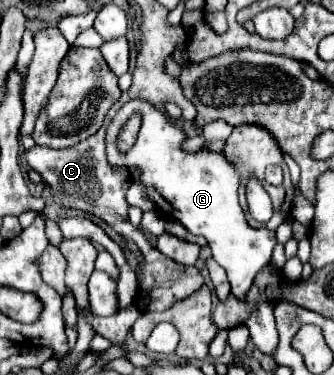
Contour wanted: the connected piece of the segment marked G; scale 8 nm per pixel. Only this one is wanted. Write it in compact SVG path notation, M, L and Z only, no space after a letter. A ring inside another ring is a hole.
M130 100L116 114L106 132L106 152L108 160L114 166L140 166L140 182L146 186L148 196L154 200L156 210L162 218L178 220L186 226L188 232L204 236L214 260L226 270L232 294L244 298L248 288L254 282L258 270L270 262L272 248L276 244L276 234L260 228L254 230L248 226L244 212L238 204L238 174L224 160L222 154L212 154L198 150L186 154L180 150L180 144L186 140L184 132L172 124L172 120L152 104L144 100ZM140 112L142 126L134 146L128 152L118 150L118 134L122 124L130 120L132 114Z

